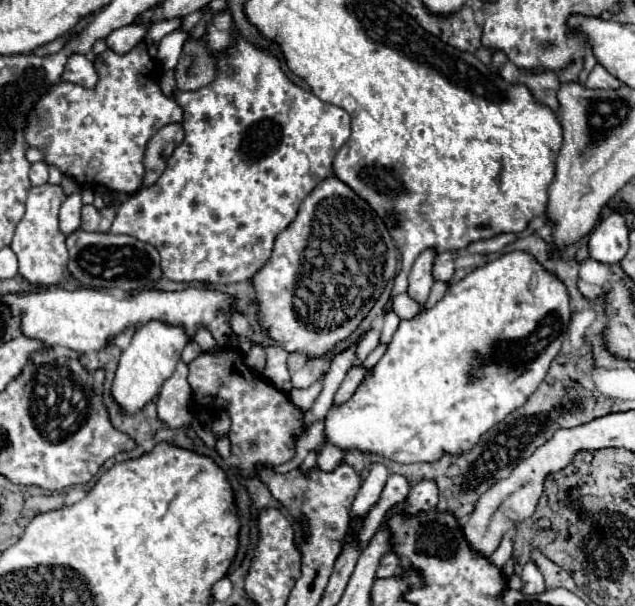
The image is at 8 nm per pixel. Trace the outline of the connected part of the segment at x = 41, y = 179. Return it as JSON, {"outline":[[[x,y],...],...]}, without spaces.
{"outline":[[[33,163],[29,171],[29,179],[33,185],[43,185],[47,181],[47,163]]]}

